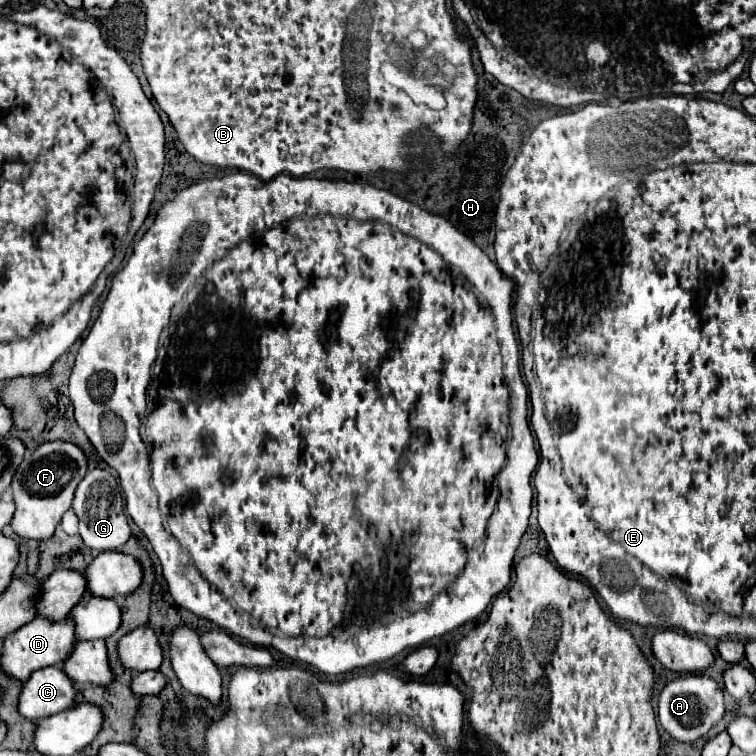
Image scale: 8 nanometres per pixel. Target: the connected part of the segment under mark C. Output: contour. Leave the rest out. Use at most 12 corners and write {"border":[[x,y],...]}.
{"border":[[61,667],[33,671],[17,709],[39,721],[69,709],[77,689]]}

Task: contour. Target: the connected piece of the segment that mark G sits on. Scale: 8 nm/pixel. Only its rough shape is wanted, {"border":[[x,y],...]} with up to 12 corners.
{"border":[[103,469],[79,483],[73,513],[89,549],[131,537],[121,485]]}

